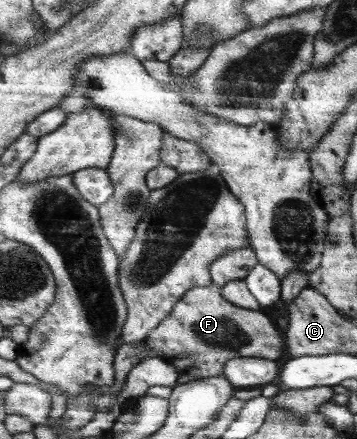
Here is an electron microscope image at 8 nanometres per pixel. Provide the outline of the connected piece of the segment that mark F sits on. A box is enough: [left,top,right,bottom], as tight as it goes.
[145,284,282,381]

